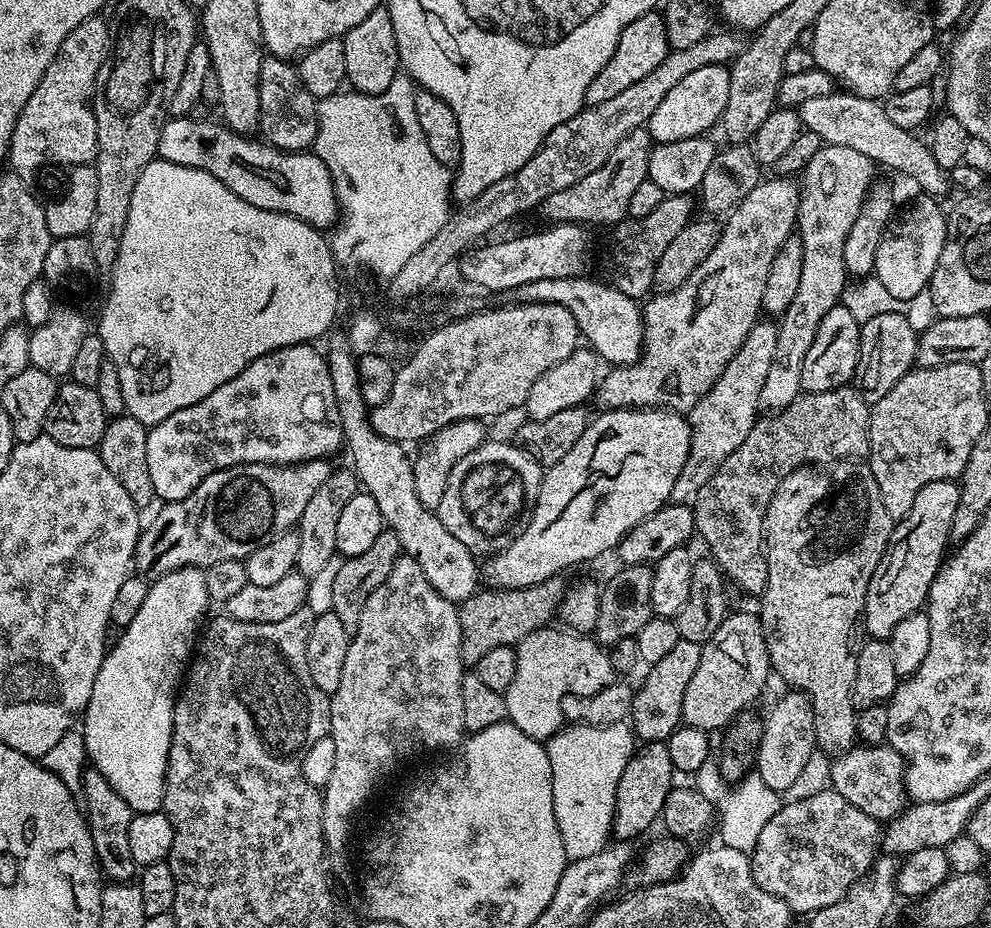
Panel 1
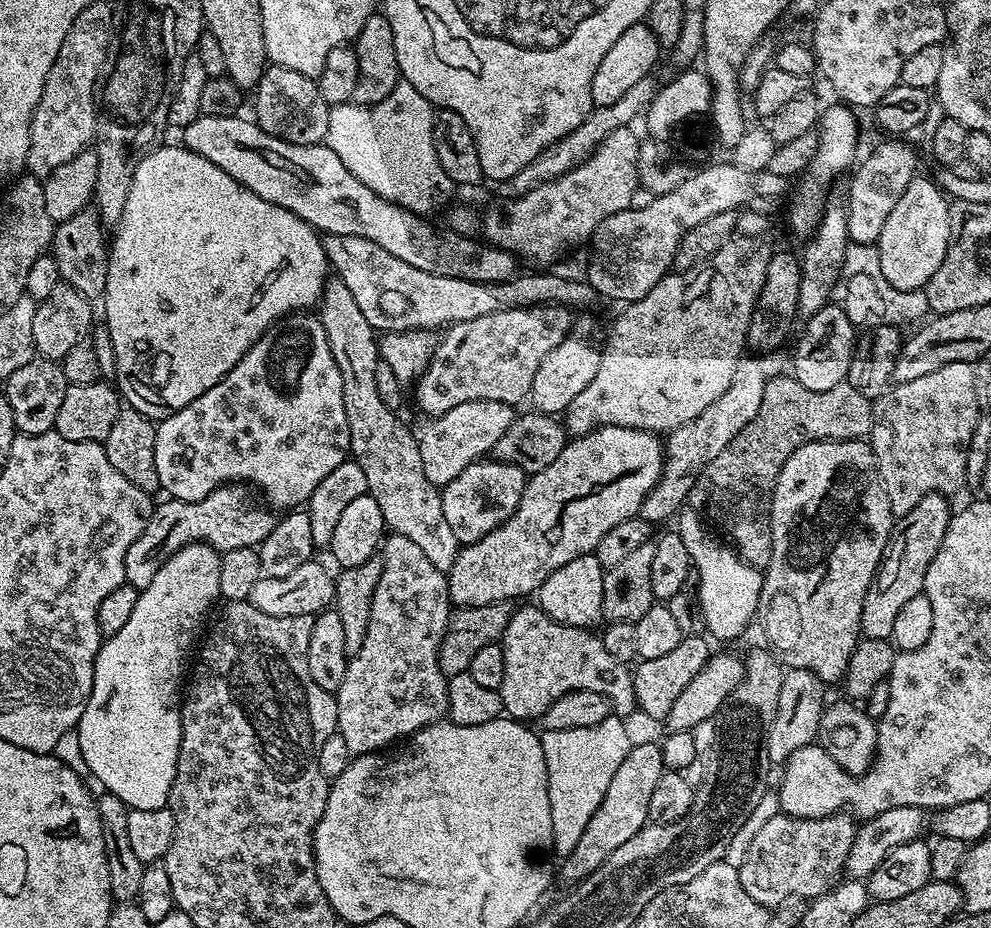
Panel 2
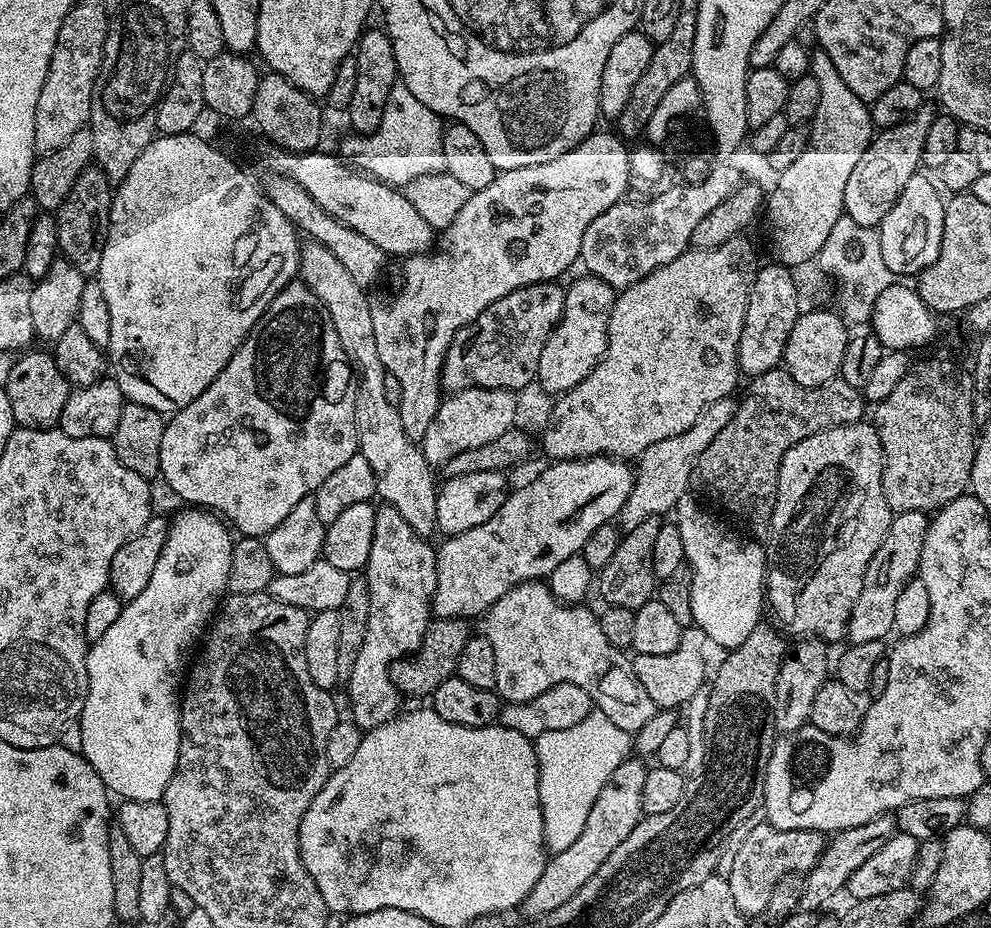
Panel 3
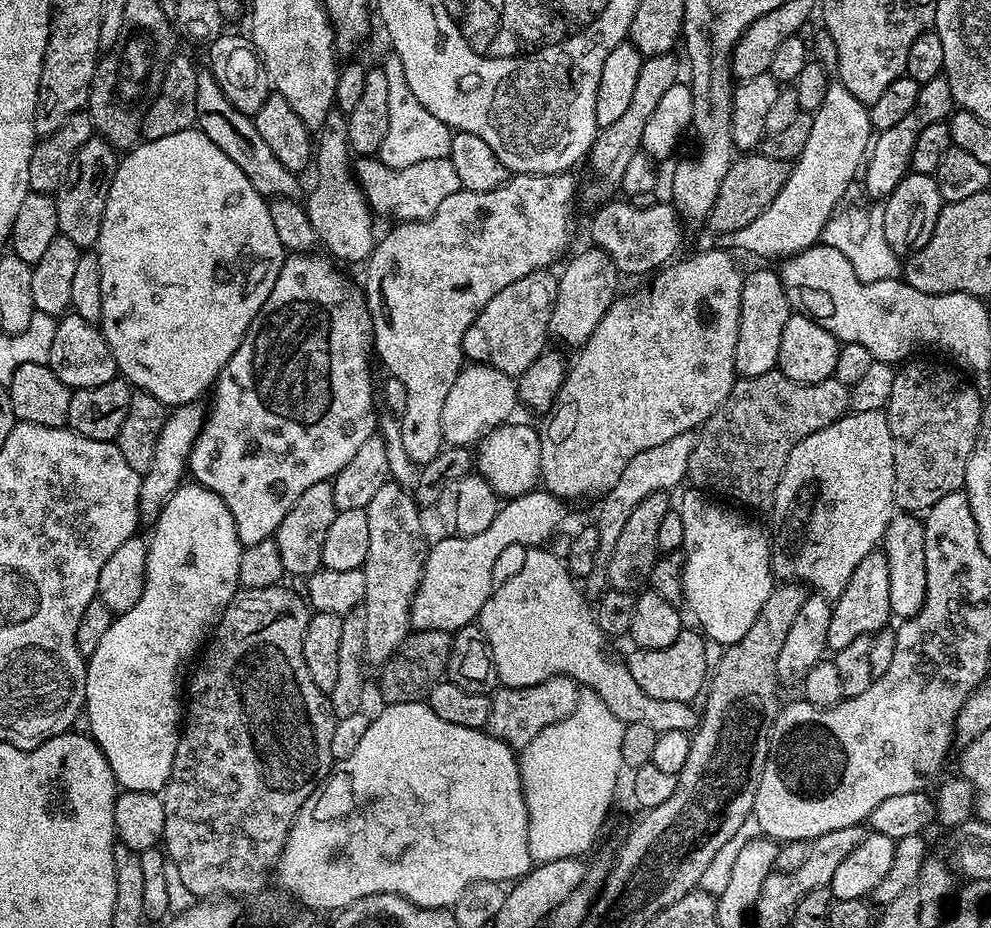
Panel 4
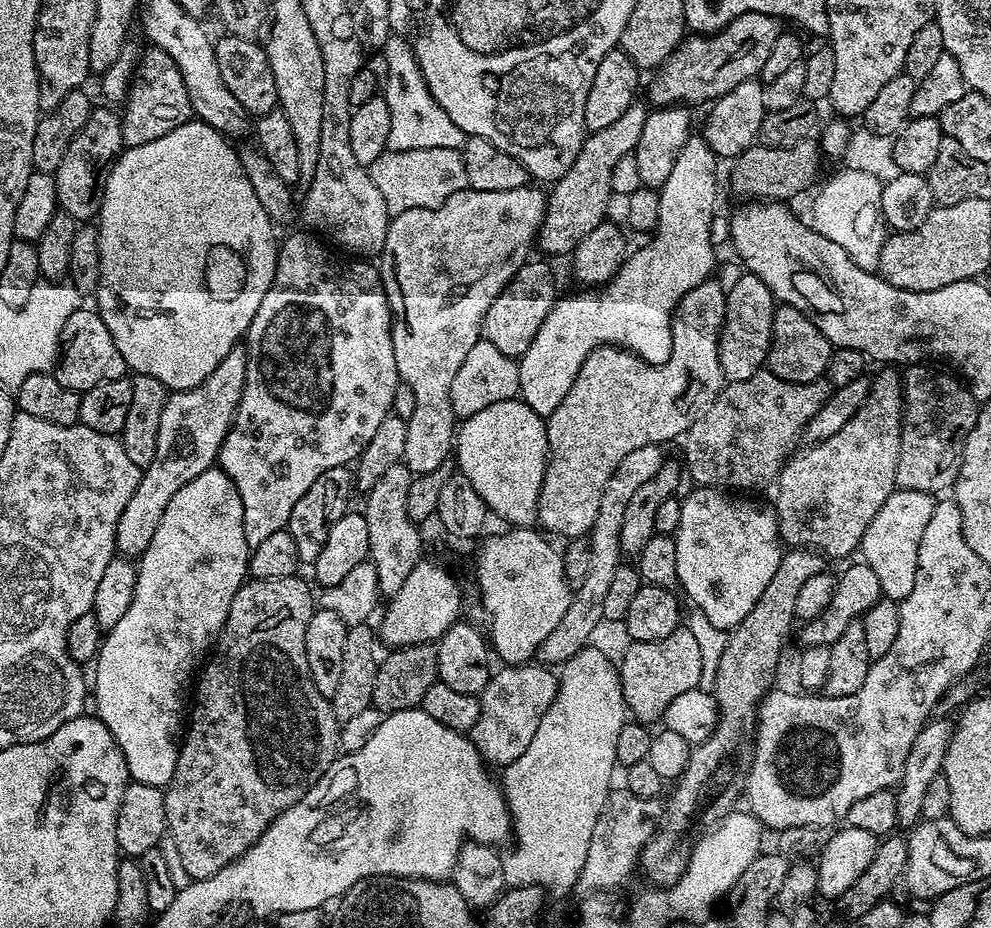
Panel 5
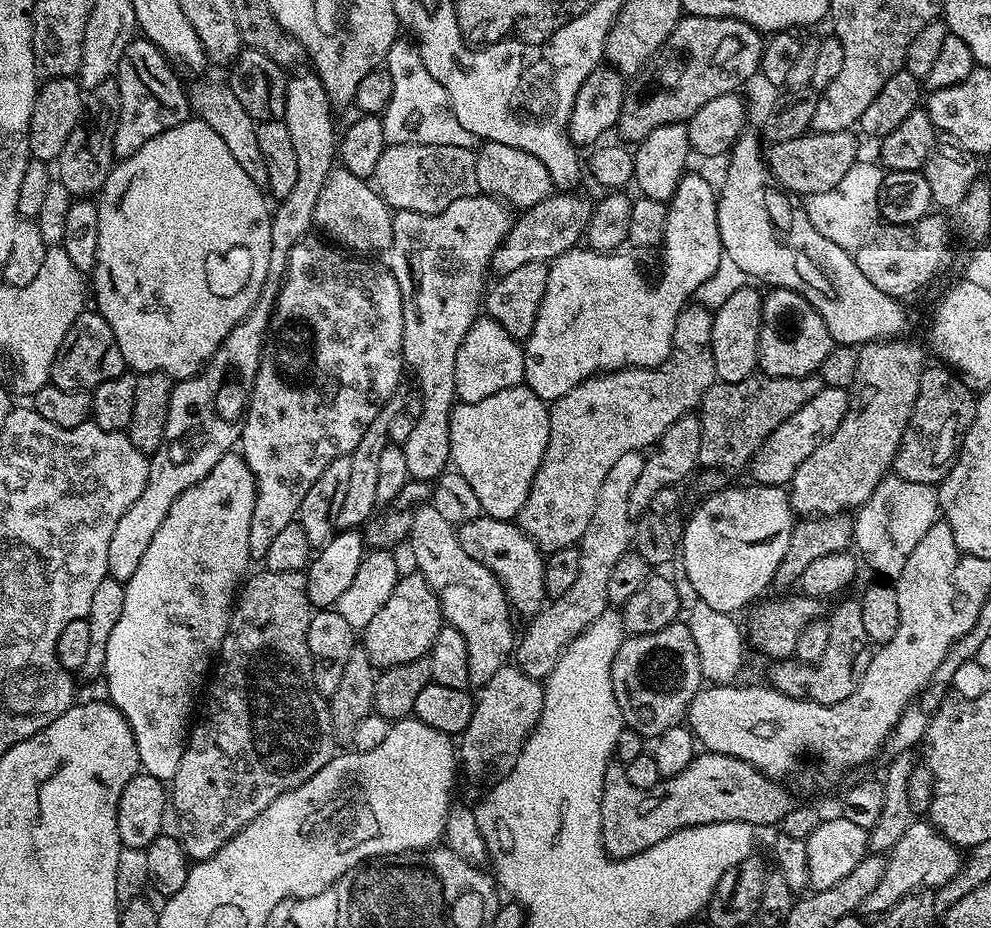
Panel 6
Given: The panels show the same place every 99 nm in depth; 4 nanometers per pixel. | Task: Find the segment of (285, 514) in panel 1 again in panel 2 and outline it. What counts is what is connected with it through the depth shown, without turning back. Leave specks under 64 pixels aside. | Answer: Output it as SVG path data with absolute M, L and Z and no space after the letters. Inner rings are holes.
M243 482L224 484L215 488L206 498L191 504L185 500L165 499L165 504L157 503L152 516L146 522L140 537L126 550L124 578L127 584L141 590L154 582L154 574L178 550L187 544L209 544L223 554L239 548L256 548L274 530L277 517L271 511L256 508L257 497L253 489Z

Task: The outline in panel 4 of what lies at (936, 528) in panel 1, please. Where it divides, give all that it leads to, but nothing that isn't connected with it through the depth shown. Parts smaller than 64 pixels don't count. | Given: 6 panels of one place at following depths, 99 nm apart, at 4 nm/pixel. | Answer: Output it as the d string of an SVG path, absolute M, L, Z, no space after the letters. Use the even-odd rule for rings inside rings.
M877 550L866 554L854 574L850 574L850 582L846 582L846 590L835 597L832 606L832 617L828 630L828 652L835 654L850 646L854 638L872 636L889 625L893 619L890 608L890 570L887 569L887 558L883 551Z

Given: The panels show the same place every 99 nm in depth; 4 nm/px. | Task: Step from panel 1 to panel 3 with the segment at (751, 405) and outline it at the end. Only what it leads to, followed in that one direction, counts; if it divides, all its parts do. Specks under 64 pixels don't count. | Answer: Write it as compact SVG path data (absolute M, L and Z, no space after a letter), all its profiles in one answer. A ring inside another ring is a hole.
M732 398L709 404L708 409L698 418L698 422L690 426L690 430L674 434L674 438L662 438L662 442L654 442L654 446L650 446L638 457L630 498L626 498L618 517L621 529L627 530L633 524L646 522L650 514L671 513L675 509L676 503L689 491L688 483L693 483L696 463L702 450L706 450L706 446L710 446L710 442L718 438L722 426L730 422L737 407L737 401Z

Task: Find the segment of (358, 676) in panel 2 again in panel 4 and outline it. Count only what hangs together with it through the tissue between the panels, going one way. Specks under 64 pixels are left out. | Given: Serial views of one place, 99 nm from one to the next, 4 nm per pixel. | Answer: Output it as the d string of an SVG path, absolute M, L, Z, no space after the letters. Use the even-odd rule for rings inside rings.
M389 482L383 484L370 498L364 509L370 530L370 546L364 559L366 594L366 654L369 665L383 664L402 646L412 628L410 606L420 585L424 563L428 557L429 541L424 541L424 524L420 521L422 509L415 495L405 485Z

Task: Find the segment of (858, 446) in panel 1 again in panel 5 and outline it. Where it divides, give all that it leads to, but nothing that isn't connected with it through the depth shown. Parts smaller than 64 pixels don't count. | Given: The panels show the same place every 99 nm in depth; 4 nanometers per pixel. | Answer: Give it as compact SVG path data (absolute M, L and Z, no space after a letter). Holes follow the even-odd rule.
M767 370L750 374L750 378L742 378L742 382L725 383L682 437L682 464L687 475L688 472L692 475L691 483L721 490L771 485L786 463L784 451L798 440L810 418L822 410L833 391L824 378L786 382Z

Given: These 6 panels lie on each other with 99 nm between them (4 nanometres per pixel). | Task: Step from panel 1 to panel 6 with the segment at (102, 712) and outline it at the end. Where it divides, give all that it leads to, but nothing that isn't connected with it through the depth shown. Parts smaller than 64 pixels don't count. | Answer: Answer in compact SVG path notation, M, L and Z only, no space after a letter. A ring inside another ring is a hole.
M221 466L210 470L206 478L202 478L190 490L186 490L170 506L166 518L162 518L162 526L154 534L146 555L142 557L142 563L138 570L134 570L134 578L130 578L124 584L124 605L122 606L122 618L114 626L110 634L110 642L106 642L106 662L102 673L103 679L108 679L107 699L116 709L123 714L126 722L130 722L134 742L138 746L138 758L143 771L149 772L154 778L168 782L171 781L174 770L178 770L178 762L184 753L184 746L188 742L190 721L193 719L192 703L196 700L196 691L205 683L210 669L214 664L214 657L219 653L224 636L228 633L228 620L232 616L234 601L238 595L238 589L245 579L244 571L250 565L248 547L250 546L250 518L254 515L254 502L256 501L256 479L252 471L246 466L240 468L227 468Z

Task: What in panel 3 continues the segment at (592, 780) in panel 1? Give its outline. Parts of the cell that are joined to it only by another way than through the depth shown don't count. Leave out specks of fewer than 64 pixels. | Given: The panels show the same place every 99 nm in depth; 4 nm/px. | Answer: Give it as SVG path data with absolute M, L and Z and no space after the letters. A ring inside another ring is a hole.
M593 710L589 716L582 718L582 722L578 722L578 726L570 726L570 730L550 730L535 737L534 743L538 758L538 794L544 823L544 847L549 853L561 852L582 834L582 826L586 826L586 818L590 815L590 806L594 806L610 774L618 770L623 760L629 759L633 751L633 737L626 730L614 726L606 714Z

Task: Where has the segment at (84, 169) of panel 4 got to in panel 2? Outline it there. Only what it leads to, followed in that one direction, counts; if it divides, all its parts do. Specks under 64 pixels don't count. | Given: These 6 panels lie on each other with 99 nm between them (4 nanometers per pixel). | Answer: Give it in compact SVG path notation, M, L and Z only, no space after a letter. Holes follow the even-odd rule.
M89 206L74 214L74 218L59 221L52 233L50 245L50 255L58 264L61 281L93 302L99 301L106 290L110 244L106 236L104 240L104 232L106 228L100 222L99 211Z

